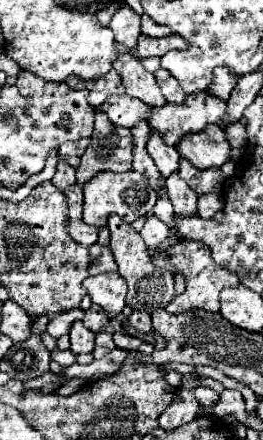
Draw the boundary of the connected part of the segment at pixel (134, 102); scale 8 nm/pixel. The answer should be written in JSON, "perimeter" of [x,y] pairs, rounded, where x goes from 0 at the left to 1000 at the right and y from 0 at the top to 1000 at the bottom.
{"perimeter":[[[422,216],[407,220],[361,252],[384,252],[452,289],[506,289],[536,270],[567,270],[574,243],[551,239],[536,225],[506,225],[490,216]]]}

